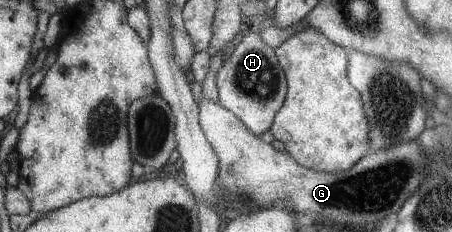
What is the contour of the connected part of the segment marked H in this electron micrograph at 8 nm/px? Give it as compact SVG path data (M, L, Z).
M242 31L216 72L216 103L230 110L242 126L256 138L269 130L276 110L282 106L287 92L285 75L270 49L257 33Z

